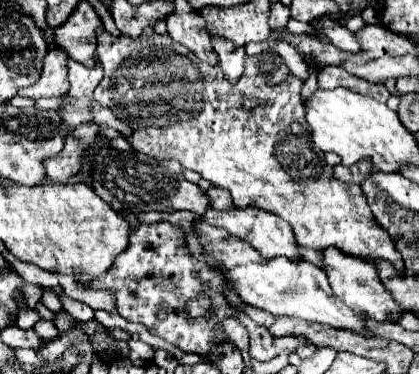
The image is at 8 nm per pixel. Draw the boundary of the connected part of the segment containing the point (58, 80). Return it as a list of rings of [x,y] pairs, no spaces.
[[[50,47],[44,57],[44,67],[38,81],[26,89],[22,89],[22,97],[38,99],[38,97],[60,97],[68,91],[68,67],[66,53],[58,47]]]

